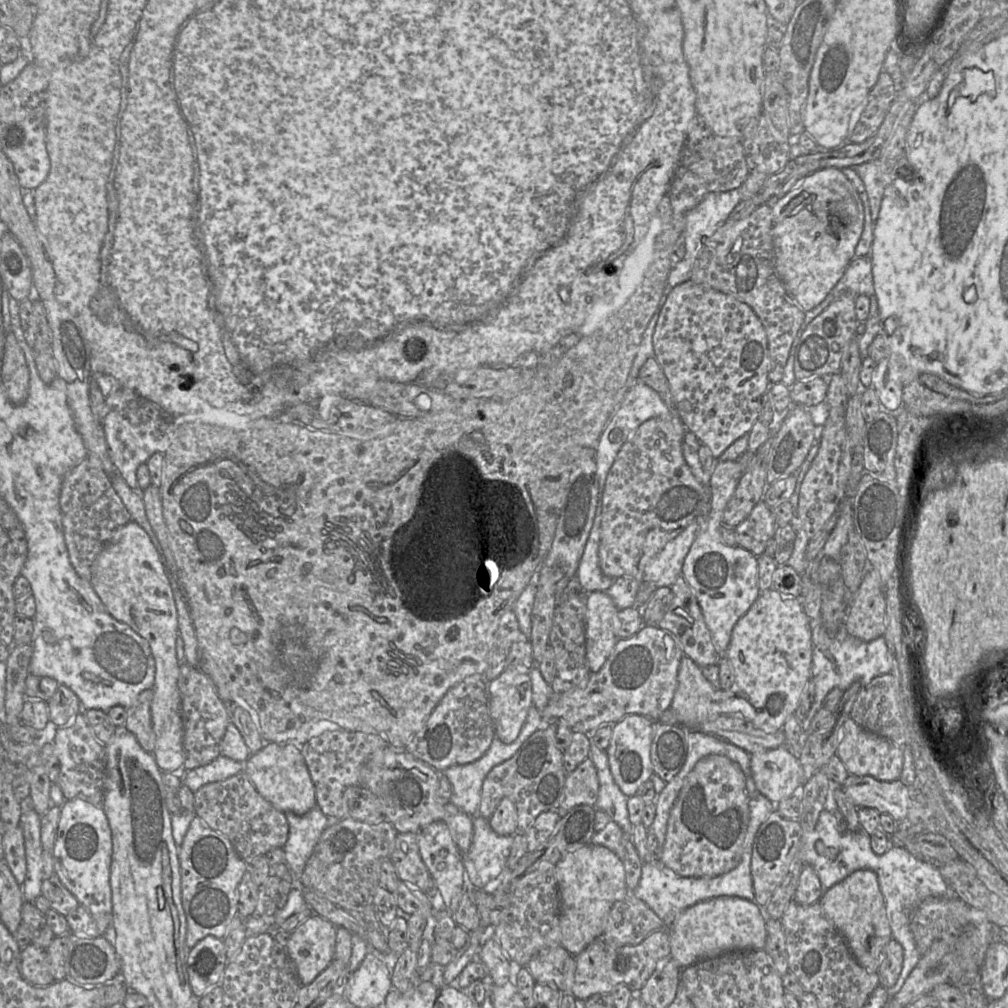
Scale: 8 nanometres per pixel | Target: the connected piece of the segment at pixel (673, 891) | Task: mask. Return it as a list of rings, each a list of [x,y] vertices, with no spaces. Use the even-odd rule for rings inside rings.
[[[755,798],[749,801],[749,823],[743,842],[743,853],[739,864],[731,871],[715,877],[682,877],[673,870],[667,868],[655,857],[650,862],[643,863],[642,875],[638,886],[634,889],[637,898],[644,901],[665,923],[668,930],[674,925],[677,917],[688,907],[719,896],[740,897],[754,901],[755,894],[751,875],[752,845],[756,832],[759,828],[758,814],[759,803]]]

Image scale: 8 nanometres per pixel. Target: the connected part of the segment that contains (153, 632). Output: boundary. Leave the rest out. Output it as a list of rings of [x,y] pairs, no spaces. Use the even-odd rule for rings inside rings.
[[[131,520],[118,528],[102,551],[96,557],[92,567],[91,585],[102,603],[116,620],[129,625],[136,633],[146,639],[155,659],[155,681],[152,687],[151,719],[155,733],[153,756],[162,772],[174,772],[184,764],[183,720],[181,695],[178,686],[180,663],[176,655],[176,638],[178,637],[177,609],[168,574],[146,531]]]

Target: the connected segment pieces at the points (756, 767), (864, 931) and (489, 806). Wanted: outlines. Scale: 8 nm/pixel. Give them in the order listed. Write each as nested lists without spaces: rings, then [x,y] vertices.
[[[784,745],[751,754],[750,768],[757,791],[775,805],[798,794],[804,783],[798,755]]]
[[[871,869],[857,870],[826,890],[819,902],[825,916],[846,940],[856,961],[868,972],[876,973],[883,951],[892,939],[877,874]]]
[[[555,722],[535,731],[510,759],[491,769],[482,785],[479,815],[490,819],[501,800],[509,797],[516,805],[518,832],[522,832],[540,813],[560,807],[567,773],[564,752],[556,746],[554,732]]]

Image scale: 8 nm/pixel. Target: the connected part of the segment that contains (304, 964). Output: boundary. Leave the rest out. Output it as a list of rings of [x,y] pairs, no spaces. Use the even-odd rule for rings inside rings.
[[[312,914],[291,932],[285,949],[302,985],[311,983],[334,959],[336,928]]]

